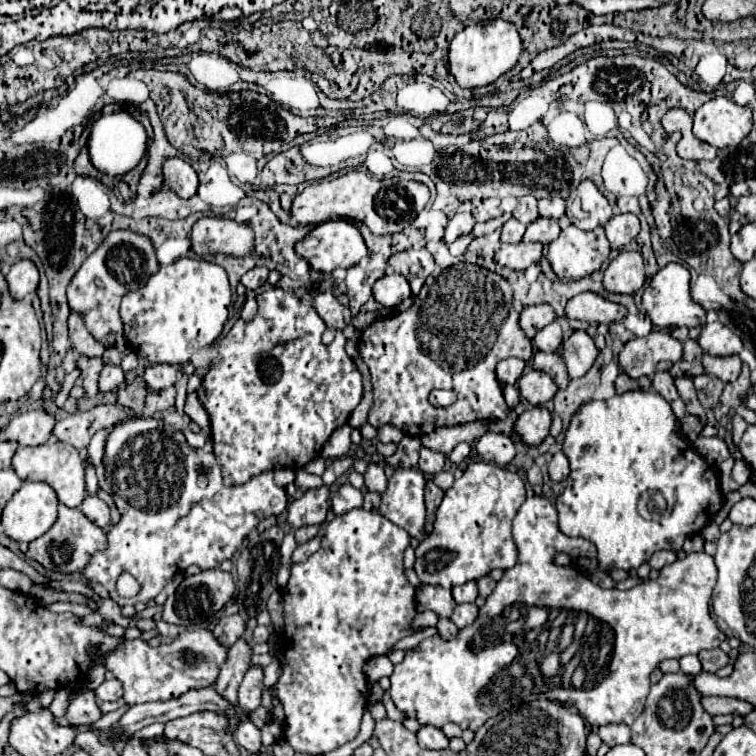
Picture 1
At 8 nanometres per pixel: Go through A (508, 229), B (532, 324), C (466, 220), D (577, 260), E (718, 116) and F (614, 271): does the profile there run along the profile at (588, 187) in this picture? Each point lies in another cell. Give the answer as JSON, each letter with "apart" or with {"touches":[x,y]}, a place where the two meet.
{"A":"apart","B":"apart","C":"apart","D":{"touches":[584,229]},"E":"apart","F":"apart"}

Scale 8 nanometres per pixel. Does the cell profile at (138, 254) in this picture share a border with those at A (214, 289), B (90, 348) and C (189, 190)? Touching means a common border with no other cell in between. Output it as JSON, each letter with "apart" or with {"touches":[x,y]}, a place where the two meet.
{"A":{"touches":[120,305]},"B":{"touches":[87,327]},"C":"apart"}

